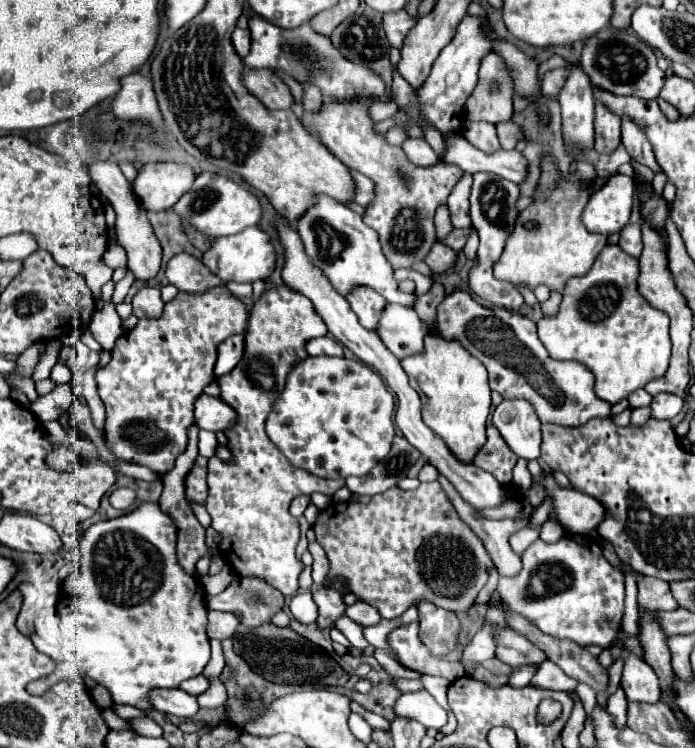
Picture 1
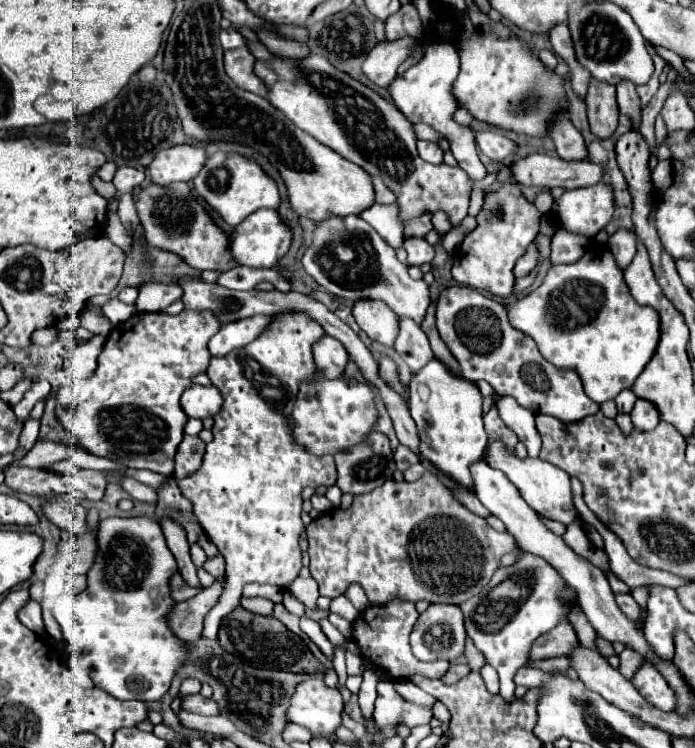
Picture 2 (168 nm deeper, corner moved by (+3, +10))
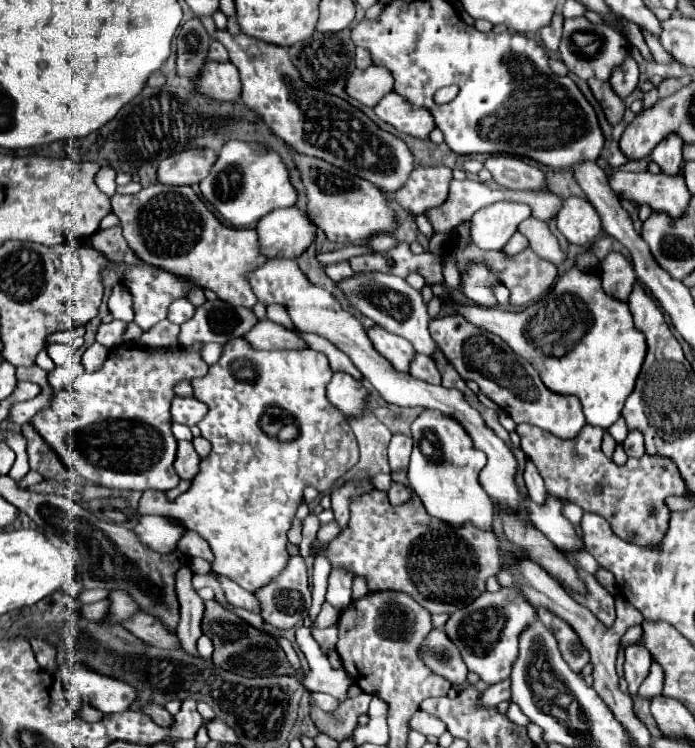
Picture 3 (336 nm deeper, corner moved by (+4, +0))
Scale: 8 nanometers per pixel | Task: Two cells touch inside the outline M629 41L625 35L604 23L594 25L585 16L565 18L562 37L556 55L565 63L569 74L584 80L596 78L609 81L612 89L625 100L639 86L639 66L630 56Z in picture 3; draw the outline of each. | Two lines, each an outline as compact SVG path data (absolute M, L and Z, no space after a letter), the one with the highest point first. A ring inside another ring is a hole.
M585 16L565 18L562 37L556 55L565 63L569 74L577 75L584 80L596 78L603 82L609 81L614 66L618 66L629 58L629 41L625 35L618 33L613 27L604 23L594 25Z
M629 56L625 62L614 66L610 76L610 86L612 89L625 100L634 89L639 86L639 66L634 59Z

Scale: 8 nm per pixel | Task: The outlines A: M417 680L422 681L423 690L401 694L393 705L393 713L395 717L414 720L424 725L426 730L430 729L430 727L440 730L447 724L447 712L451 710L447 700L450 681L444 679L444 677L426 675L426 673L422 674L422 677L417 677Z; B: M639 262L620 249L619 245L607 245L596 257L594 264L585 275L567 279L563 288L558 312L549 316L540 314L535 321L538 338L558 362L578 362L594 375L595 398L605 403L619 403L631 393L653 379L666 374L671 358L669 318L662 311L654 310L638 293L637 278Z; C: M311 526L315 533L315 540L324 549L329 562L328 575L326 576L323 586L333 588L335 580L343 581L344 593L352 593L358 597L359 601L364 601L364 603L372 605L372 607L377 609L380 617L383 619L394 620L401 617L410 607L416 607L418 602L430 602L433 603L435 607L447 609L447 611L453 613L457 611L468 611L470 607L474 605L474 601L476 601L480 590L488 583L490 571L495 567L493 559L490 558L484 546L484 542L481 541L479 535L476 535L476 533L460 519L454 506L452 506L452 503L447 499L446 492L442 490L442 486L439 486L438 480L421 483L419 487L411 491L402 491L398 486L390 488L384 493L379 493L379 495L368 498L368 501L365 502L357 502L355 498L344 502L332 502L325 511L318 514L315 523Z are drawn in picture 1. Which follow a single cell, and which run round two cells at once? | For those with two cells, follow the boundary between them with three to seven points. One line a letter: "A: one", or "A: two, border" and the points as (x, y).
A: two, border (423, 689), (435, 700), (447, 711)
B: one
C: one

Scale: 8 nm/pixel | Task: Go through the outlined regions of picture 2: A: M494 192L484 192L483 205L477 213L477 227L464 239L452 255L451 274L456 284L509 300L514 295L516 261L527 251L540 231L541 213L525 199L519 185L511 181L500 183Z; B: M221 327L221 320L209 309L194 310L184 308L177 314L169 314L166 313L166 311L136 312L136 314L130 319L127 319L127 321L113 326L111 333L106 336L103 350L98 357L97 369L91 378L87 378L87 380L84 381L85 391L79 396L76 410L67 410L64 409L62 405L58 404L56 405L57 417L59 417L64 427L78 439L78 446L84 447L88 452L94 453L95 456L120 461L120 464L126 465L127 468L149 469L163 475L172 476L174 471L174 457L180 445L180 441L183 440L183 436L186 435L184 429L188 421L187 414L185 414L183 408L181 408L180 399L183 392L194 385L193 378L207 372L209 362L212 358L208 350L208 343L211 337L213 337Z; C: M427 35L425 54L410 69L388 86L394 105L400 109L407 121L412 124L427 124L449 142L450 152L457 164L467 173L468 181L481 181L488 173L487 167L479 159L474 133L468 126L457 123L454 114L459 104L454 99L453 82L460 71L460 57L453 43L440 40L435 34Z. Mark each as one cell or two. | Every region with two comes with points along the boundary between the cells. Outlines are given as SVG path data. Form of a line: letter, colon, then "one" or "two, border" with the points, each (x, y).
A: one
B: one
C: one

